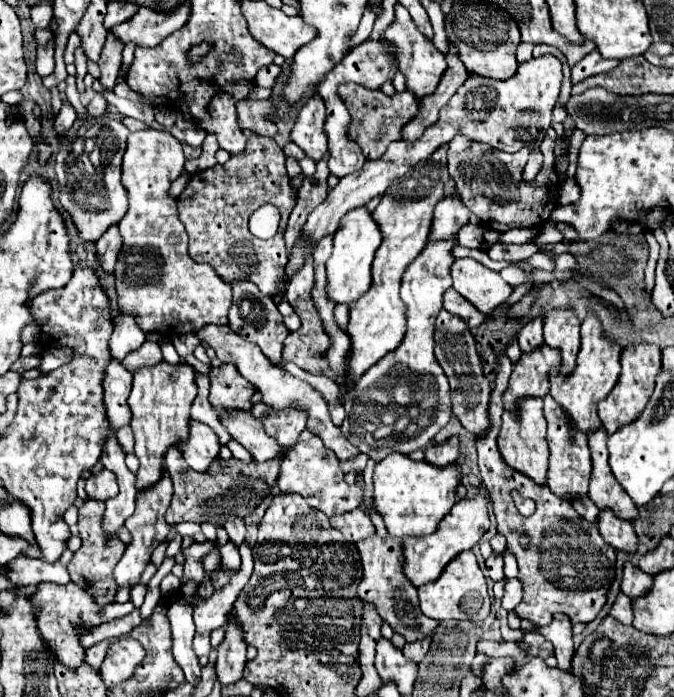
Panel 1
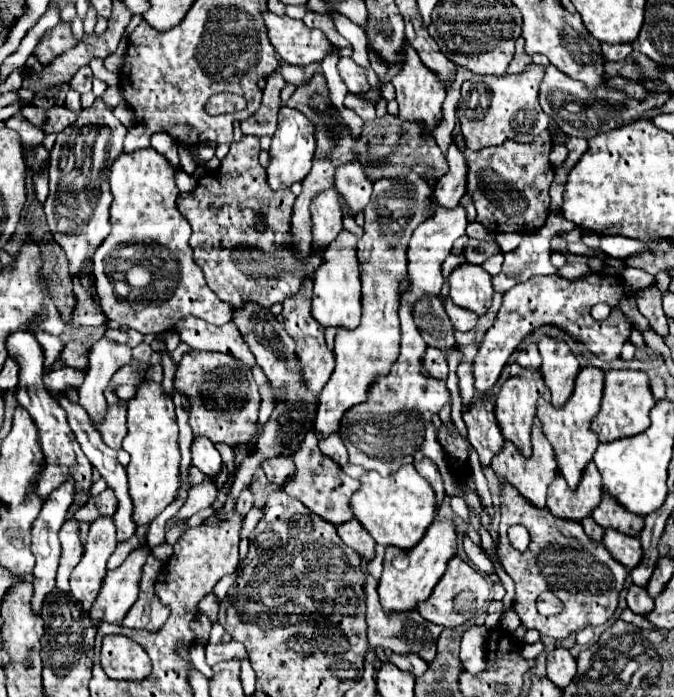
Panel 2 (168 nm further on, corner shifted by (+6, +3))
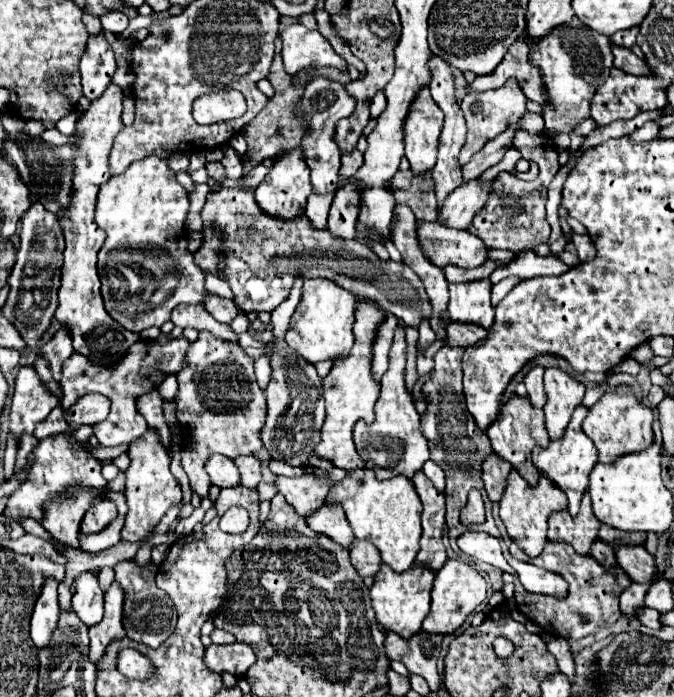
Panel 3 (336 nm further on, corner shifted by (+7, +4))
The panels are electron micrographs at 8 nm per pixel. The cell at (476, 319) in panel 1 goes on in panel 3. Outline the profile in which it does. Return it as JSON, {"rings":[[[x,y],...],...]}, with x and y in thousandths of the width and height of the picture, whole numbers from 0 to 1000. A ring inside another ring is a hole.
{"rings":[[[668,465],[662,471],[665,479],[665,494],[668,496],[682,496],[682,499],[694,499],[712,488],[718,488],[718,482],[724,479],[718,471],[706,468],[706,465]]]}

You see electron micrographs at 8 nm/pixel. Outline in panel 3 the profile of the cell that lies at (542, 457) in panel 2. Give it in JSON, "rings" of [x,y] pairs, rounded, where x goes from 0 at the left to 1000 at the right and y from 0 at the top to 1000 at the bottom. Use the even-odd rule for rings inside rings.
{"rings":[[[766,674],[757,677],[754,683],[754,697],[751,697],[751,706],[742,717],[742,743],[754,760],[754,769],[786,798],[786,801],[795,801],[804,795],[807,789],[807,778],[810,778],[810,758],[813,758],[813,743],[816,737],[822,735],[831,735],[831,732],[840,732],[840,709],[825,700],[822,694],[816,694],[816,689],[810,689],[807,683],[801,683],[798,689],[798,697],[795,700],[786,700],[783,692],[769,683]]]}

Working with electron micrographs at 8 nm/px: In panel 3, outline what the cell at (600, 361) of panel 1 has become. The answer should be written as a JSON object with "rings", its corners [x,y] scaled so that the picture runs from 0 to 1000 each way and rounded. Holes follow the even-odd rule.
{"rings":[[[858,582],[852,588],[852,597],[849,597],[849,603],[846,603],[846,608],[843,608],[843,614],[840,614],[840,620],[831,631],[816,634],[813,643],[798,643],[795,640],[789,646],[789,666],[822,697],[834,700],[834,706],[843,712],[843,720],[846,720],[843,735],[849,740],[855,740],[855,735],[861,729],[861,717],[864,717],[864,712],[869,709],[869,700],[872,700],[872,683],[875,683],[881,666],[887,663],[887,646],[881,643],[878,631],[864,617],[864,603],[869,600],[869,594],[872,594],[872,588],[866,582]]]}

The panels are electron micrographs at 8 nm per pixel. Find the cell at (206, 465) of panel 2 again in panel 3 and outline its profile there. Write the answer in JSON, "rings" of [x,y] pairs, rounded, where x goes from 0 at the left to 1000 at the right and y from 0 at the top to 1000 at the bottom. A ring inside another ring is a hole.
{"rings":[[[318,651],[306,663],[306,677],[312,680],[315,697],[323,697],[323,700],[350,700],[350,697],[356,697],[356,677],[353,677],[350,666],[335,654]]]}

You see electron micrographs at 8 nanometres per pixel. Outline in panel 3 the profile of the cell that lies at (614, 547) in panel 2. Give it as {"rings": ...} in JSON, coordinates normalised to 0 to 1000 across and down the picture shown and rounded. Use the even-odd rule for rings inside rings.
{"rings":[[[955,783],[914,786],[917,812],[935,826],[938,835],[967,835],[976,826],[970,798]]]}

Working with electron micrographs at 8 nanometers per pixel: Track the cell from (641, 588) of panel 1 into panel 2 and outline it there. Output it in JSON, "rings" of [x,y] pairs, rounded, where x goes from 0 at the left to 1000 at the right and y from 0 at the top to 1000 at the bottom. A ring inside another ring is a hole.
{"rings":[[[936,836],[933,845],[930,845],[930,868],[933,868],[933,874],[939,879],[957,882],[957,879],[963,879],[969,874],[969,859],[963,857],[963,851],[954,842]]]}

